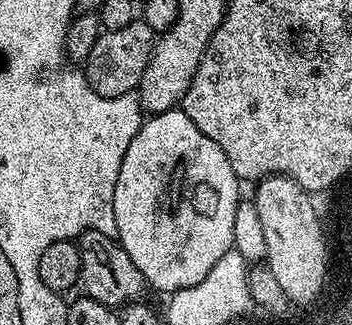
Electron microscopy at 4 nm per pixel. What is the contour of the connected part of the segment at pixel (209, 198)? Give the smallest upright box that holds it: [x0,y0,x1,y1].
[114,108,242,296]

